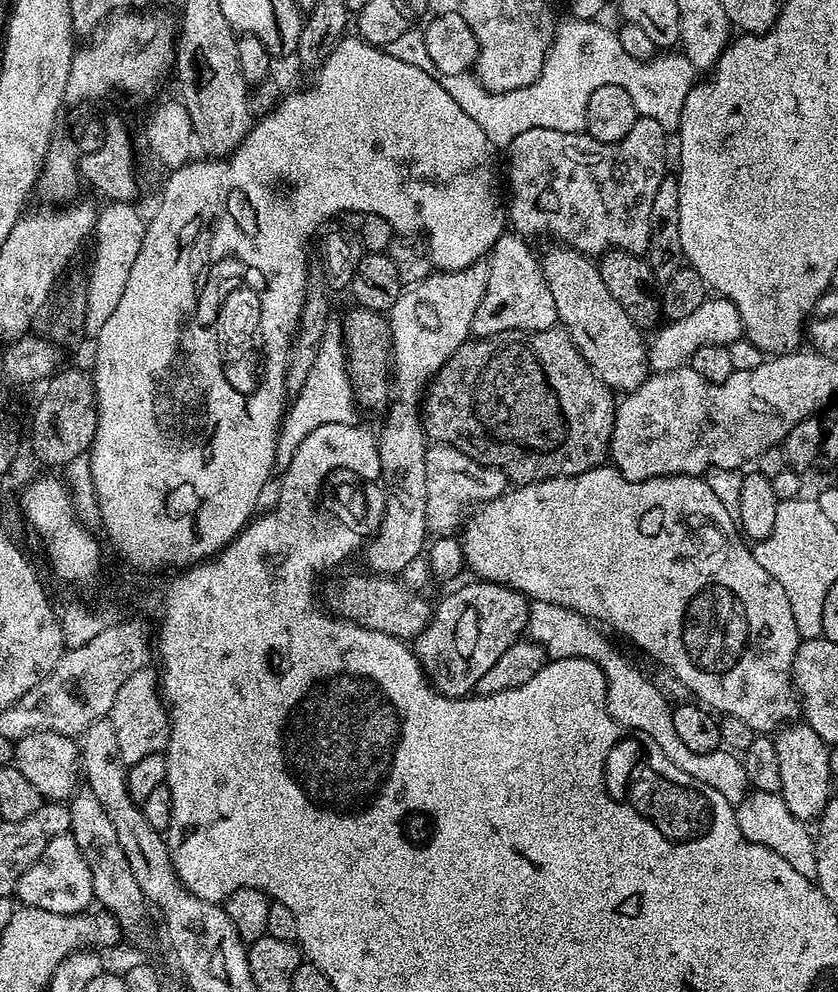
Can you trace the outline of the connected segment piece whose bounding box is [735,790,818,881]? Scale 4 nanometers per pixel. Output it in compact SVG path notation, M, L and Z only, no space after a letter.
M749 791L748 797L741 804L735 805L735 809L738 830L742 830L745 840L774 850L774 854L786 858L786 862L790 862L790 866L794 866L798 874L815 881L818 862L813 833L805 821L794 818L794 814L790 814L790 806L786 806L779 792Z

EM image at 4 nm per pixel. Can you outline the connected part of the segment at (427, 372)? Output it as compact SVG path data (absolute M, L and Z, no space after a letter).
M477 262L466 266L457 272L441 272L437 271L431 276L427 276L422 282L405 287L401 291L398 302L394 302L391 312L387 313L386 319L388 328L392 331L392 351L390 353L390 399L388 407L383 413L384 429L378 432L378 443L380 445L380 480L384 484L384 500L382 499L382 515L380 518L380 527L376 529L374 538L367 541L366 547L363 549L362 556L368 559L368 564L373 573L383 574L395 577L400 574L404 566L409 565L410 560L421 555L426 548L426 539L429 535L428 523L426 522L426 433L424 430L424 421L422 419L422 393L427 389L431 379L435 376L436 371L453 356L459 348L472 336L472 319L474 318L474 310L478 310L478 302L482 302L482 294L486 286L486 278L488 277L488 265L484 262Z

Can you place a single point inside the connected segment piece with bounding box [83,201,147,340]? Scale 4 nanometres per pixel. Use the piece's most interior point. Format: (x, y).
(119, 231)

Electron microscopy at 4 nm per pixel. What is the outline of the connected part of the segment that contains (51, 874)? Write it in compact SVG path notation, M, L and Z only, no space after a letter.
M71 834L54 838L50 846L46 846L44 853L34 862L34 866L30 866L26 874L22 874L15 895L20 896L21 905L50 910L50 914L67 916L83 912L93 903L90 866L86 866L86 858Z

